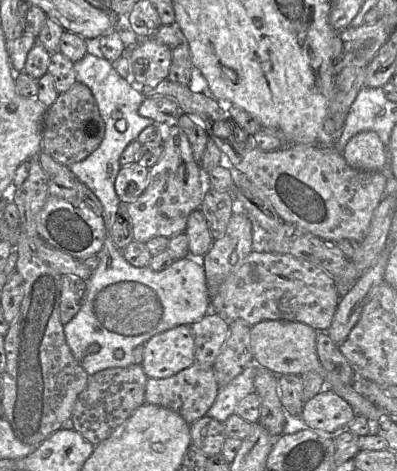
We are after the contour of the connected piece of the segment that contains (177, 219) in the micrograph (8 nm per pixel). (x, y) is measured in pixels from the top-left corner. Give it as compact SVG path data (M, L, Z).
M173 122L165 127L163 152L158 162L149 168L149 182L142 194L133 202L127 204L127 213L131 219L134 241L145 243L149 237L160 235L170 238L184 232L188 215L199 208L203 194L210 188L204 181L203 170L194 160L193 152L187 135L182 128Z

